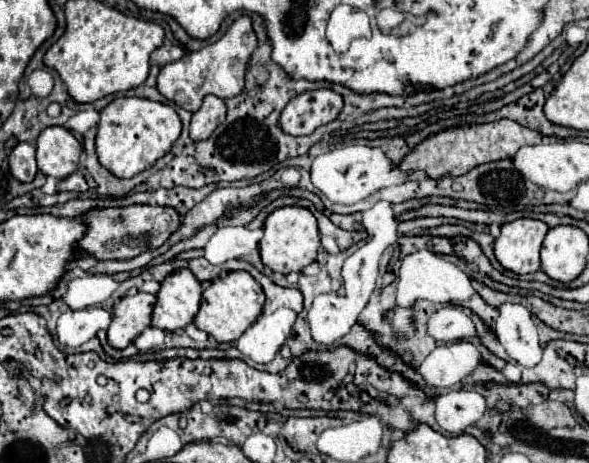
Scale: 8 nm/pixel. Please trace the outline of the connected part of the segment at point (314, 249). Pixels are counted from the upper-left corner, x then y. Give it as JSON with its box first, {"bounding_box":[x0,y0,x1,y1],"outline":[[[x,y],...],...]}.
{"bounding_box":[260,206,320,274],"outline":[[[286,206],[272,212],[266,218],[264,238],[260,242],[260,258],[264,266],[268,266],[272,272],[280,272],[280,274],[302,272],[308,264],[316,260],[318,250],[320,250],[320,234],[318,234],[316,218],[312,216],[310,210],[298,206]]]}

